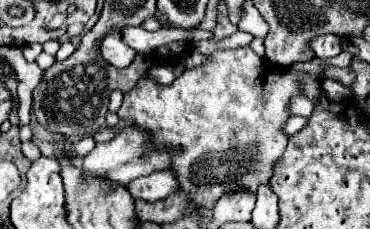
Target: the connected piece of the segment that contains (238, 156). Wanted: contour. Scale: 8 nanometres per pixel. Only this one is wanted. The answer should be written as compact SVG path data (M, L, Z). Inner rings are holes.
M250 47L218 51L212 55L208 63L186 69L186 73L182 73L170 85L156 83L148 75L142 75L134 85L134 89L124 93L124 101L118 111L118 117L132 121L140 129L150 131L158 143L168 147L174 153L172 171L176 173L182 185L182 191L186 191L200 205L200 209L212 209L224 193L230 193L242 187L256 193L260 183L270 181L272 163L282 157L286 147L286 135L280 133L280 125L288 119L286 103L290 97L300 95L294 83L296 71L320 75L320 69L324 65L348 65L350 59L352 59L350 53L340 53L328 61L312 59L306 63L296 63L286 71L258 57Z

